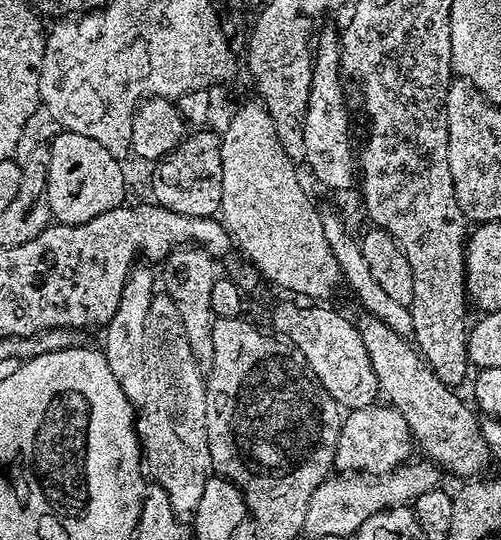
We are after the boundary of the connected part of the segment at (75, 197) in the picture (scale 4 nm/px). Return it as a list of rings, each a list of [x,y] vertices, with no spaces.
[[[61,130],[50,145],[50,166],[48,167],[48,201],[52,211],[52,220],[58,224],[85,224],[100,214],[106,214],[111,208],[121,207],[124,200],[124,172],[120,169],[121,161],[98,146],[94,138]]]

